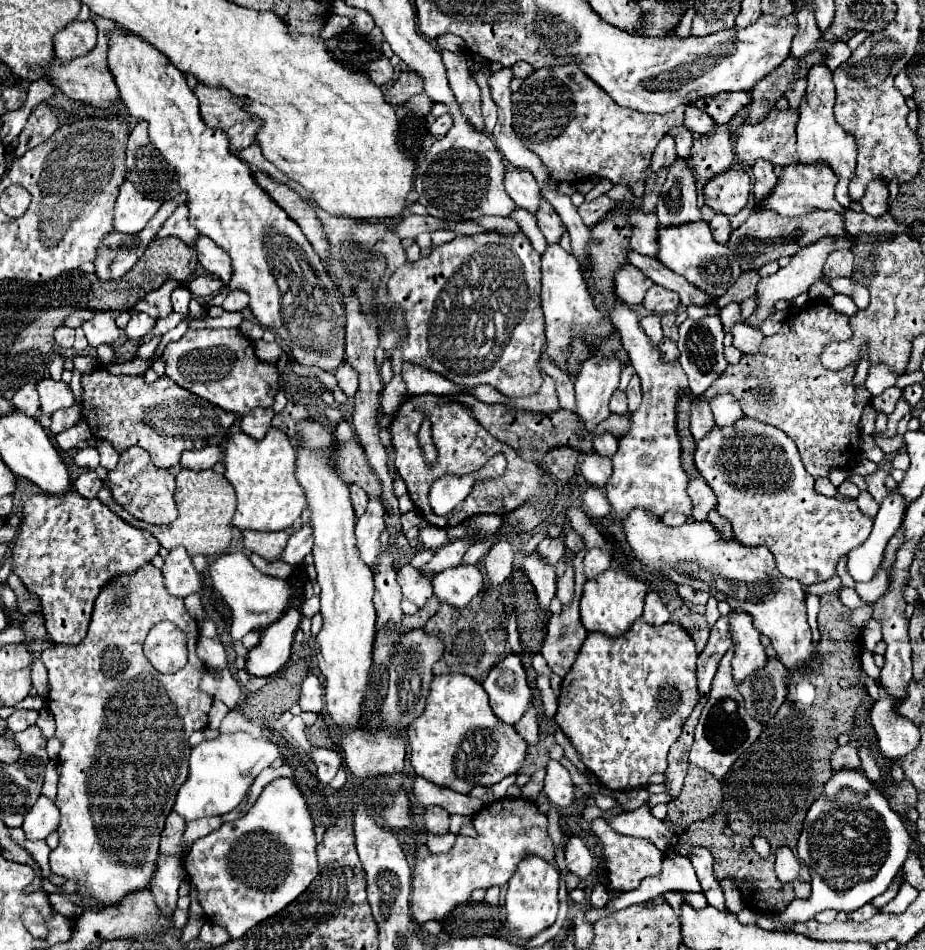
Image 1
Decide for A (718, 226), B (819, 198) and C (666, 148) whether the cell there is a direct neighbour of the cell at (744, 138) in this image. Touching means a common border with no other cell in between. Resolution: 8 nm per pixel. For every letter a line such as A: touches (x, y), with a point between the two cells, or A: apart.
A: apart
B: touches (791, 164)
C: apart

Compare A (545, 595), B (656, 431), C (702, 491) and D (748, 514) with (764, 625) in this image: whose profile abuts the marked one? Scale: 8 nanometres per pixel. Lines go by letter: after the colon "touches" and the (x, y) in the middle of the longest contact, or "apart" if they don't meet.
A: apart
B: touches (642, 509)
C: touches (697, 521)
D: touches (774, 559)

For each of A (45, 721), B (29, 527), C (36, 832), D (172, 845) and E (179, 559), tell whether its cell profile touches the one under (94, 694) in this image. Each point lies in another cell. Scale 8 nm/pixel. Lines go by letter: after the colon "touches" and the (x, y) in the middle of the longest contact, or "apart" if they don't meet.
A: touches (53, 718)
B: touches (94, 604)
C: touches (60, 814)
D: touches (162, 830)
E: touches (167, 589)

